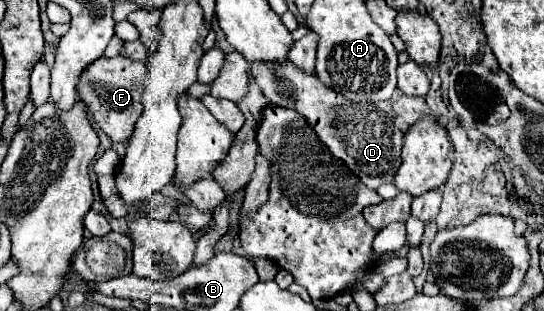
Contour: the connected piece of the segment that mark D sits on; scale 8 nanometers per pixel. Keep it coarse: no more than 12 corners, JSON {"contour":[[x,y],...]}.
{"contour":[[252,61],[270,105],[302,115],[368,189],[392,183],[402,131],[292,61]]}

